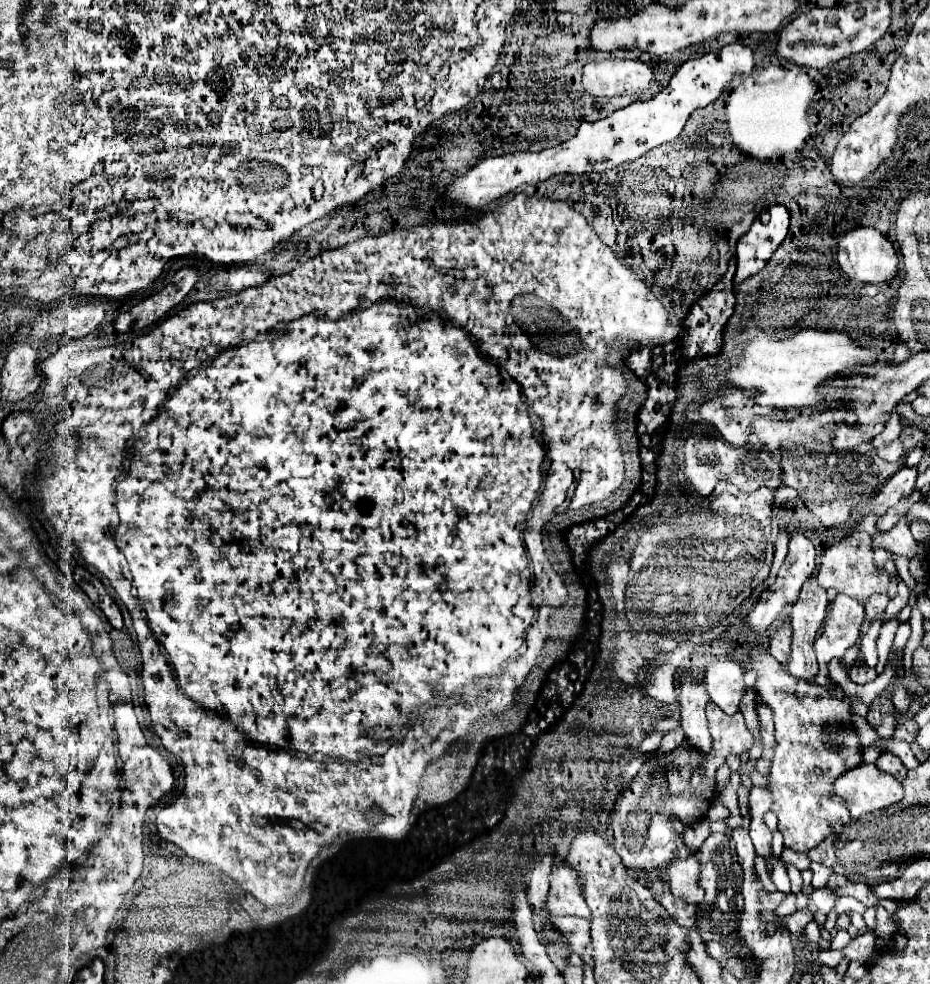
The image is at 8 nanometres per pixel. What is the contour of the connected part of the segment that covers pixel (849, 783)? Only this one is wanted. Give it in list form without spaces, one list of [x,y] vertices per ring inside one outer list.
[[[861,763],[843,773],[835,781],[835,793],[843,799],[853,819],[885,809],[905,797],[901,783],[873,763]]]

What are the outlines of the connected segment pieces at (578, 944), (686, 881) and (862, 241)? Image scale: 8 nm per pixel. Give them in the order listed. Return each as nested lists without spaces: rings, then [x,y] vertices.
[[[553,917],[555,931],[561,933],[561,937],[567,941],[569,949],[577,953],[585,963],[593,965],[593,947],[589,937],[589,921],[581,917]]]
[[[695,857],[675,859],[671,861],[665,871],[661,871],[659,879],[669,887],[671,895],[685,899],[687,903],[701,903],[703,889],[697,885],[699,879],[699,861]]]
[[[857,227],[841,235],[837,243],[837,263],[851,279],[861,283],[885,283],[891,281],[899,271],[899,259],[891,241],[871,227]]]

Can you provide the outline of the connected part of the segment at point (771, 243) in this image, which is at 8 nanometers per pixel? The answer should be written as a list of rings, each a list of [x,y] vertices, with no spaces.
[[[773,205],[759,213],[749,231],[737,241],[737,273],[735,283],[755,275],[771,259],[789,229],[789,209]]]

